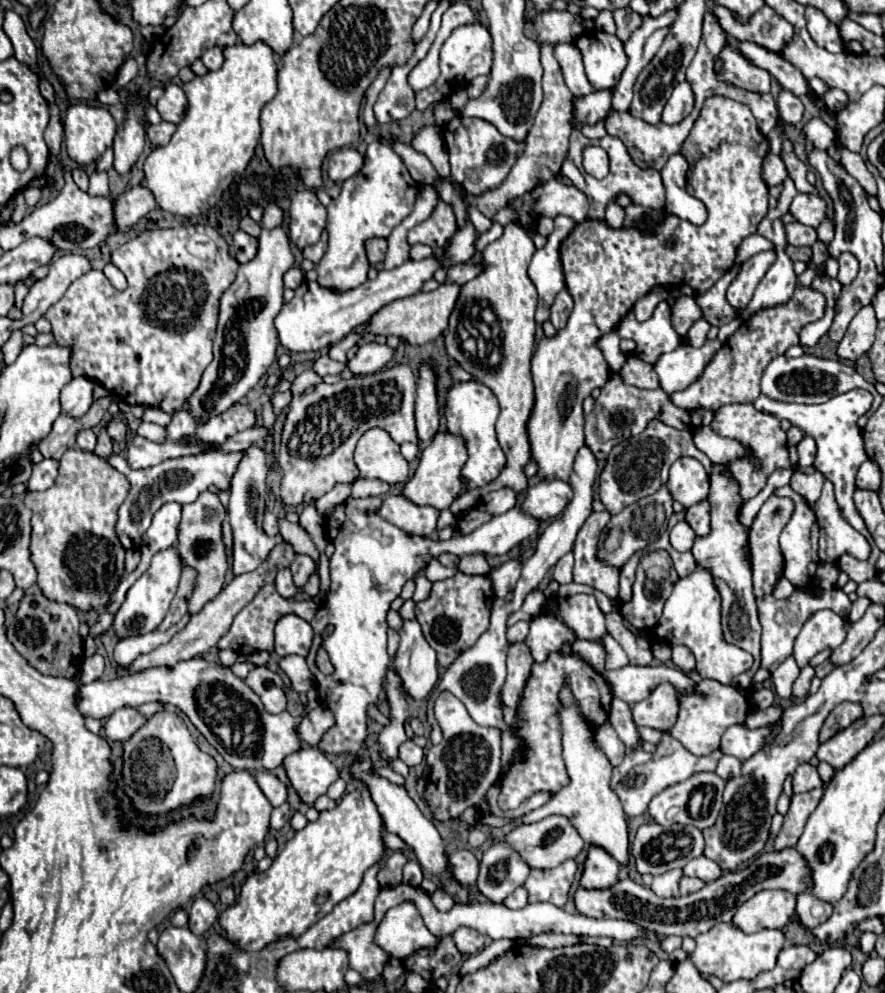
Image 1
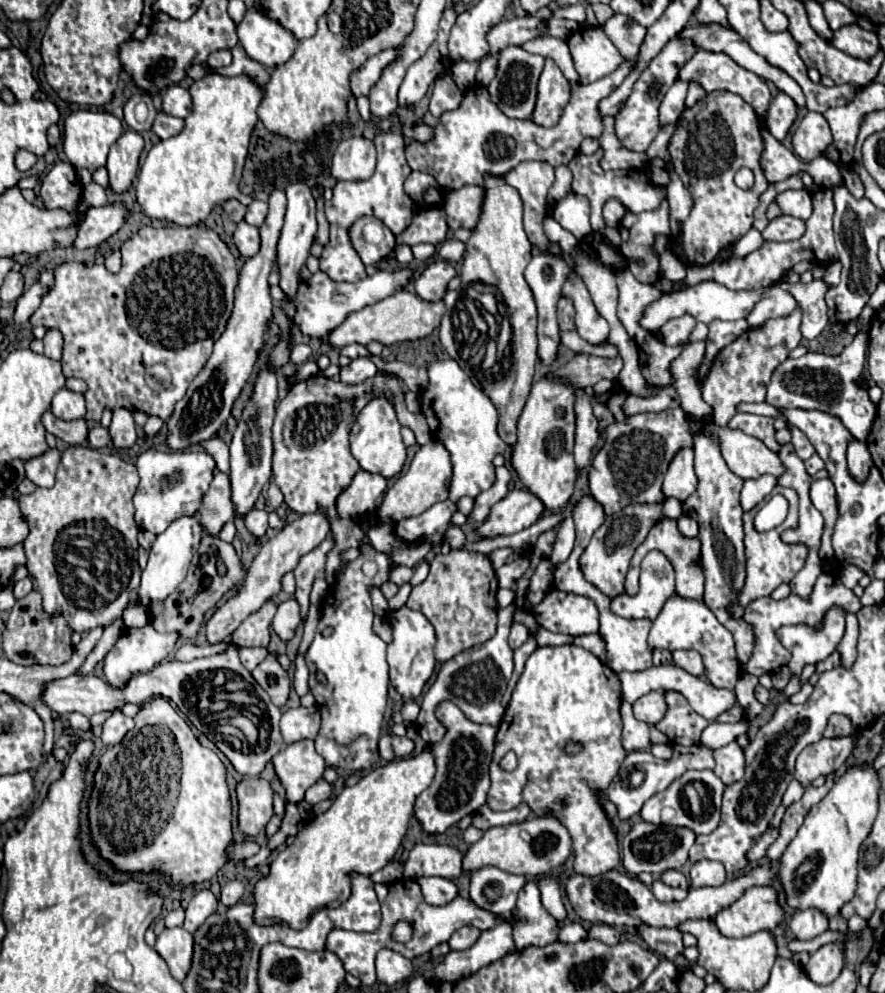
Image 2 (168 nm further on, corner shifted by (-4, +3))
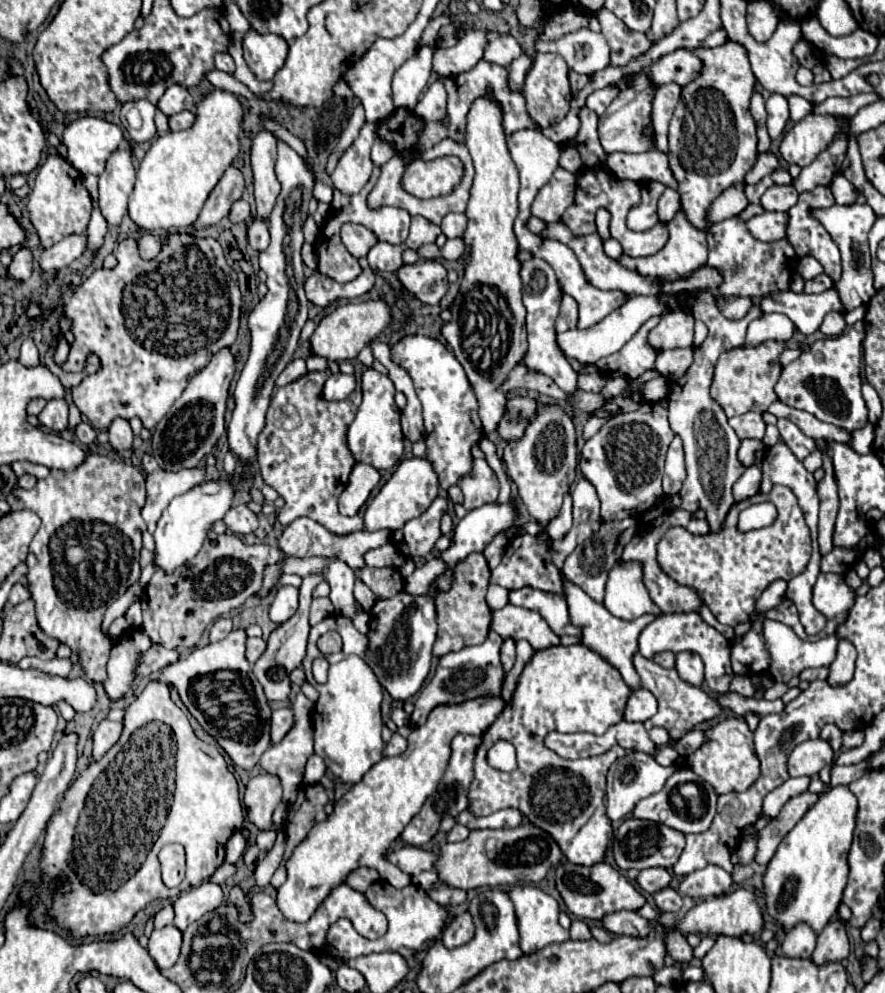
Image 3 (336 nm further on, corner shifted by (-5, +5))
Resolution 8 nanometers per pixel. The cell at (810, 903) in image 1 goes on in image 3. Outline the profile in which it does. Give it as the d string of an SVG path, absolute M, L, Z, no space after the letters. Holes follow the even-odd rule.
M799 923L795 929L787 931L783 945L781 945L781 953L785 957L809 959L815 949L815 939L817 939L817 935L813 933L813 929L805 923Z

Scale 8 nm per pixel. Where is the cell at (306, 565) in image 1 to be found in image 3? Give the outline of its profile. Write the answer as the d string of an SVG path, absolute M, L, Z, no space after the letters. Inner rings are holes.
M321 573L303 577L303 583L299 587L299 609L297 609L297 613L291 619L287 619L285 623L281 623L275 631L271 631L271 635L267 639L265 653L253 665L253 673L255 673L257 681L263 685L263 691L265 691L267 701L285 701L289 697L289 691L291 691L289 673L301 665L301 661L305 657L305 649L307 649L307 637L309 637L309 629L311 629L311 625L309 625L311 591L321 581L323 581L323 575Z

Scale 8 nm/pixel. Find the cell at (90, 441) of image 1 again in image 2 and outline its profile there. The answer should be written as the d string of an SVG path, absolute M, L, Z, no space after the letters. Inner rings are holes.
M48 411L48 413L44 413L42 421L44 421L44 427L46 427L48 433L66 441L68 445L86 445L88 443L88 423L86 423L86 419L64 421L64 419L54 417Z

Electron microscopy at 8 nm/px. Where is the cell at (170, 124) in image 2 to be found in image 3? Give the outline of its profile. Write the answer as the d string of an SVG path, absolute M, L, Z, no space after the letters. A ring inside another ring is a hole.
M181 111L173 117L169 117L169 127L171 131L181 131L181 129L189 129L195 123L195 113L193 111Z

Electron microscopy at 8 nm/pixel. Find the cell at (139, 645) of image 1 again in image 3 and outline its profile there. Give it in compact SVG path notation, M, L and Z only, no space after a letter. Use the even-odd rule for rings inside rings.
M129 629L111 651L111 659L107 663L107 681L105 691L111 701L121 699L129 687L133 685L133 667L137 661L139 651L147 651L151 647L151 639L145 635L143 629Z

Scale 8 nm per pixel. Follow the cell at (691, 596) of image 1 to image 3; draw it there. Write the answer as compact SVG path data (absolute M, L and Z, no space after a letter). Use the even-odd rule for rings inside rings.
M689 613L689 615L659 615L651 625L647 625L641 635L639 635L639 653L645 659L653 659L653 655L661 651L693 651L697 653L703 663L705 663L705 683L713 693L725 695L729 691L729 681L733 679L733 669L731 669L731 659L729 651L731 645L729 641L713 627L709 627L699 613Z

